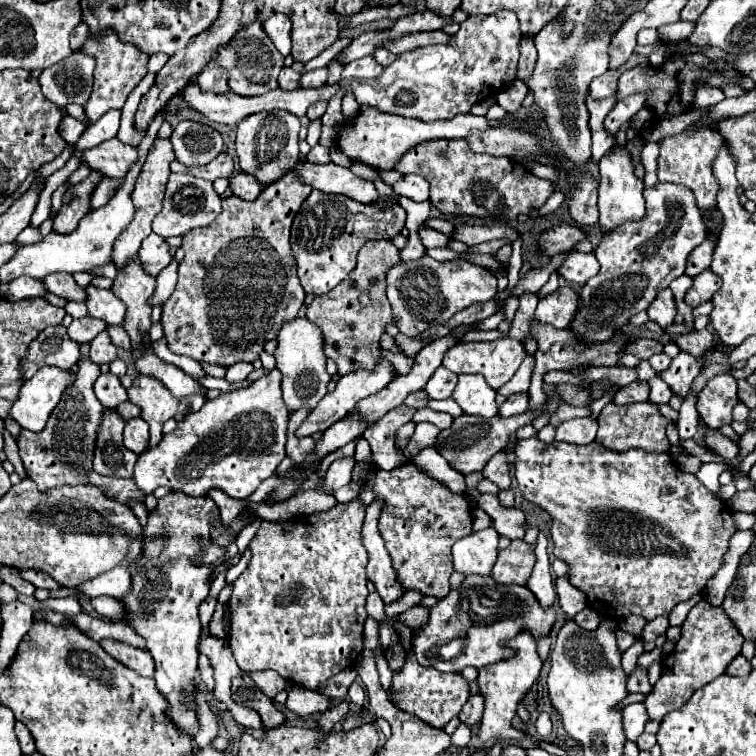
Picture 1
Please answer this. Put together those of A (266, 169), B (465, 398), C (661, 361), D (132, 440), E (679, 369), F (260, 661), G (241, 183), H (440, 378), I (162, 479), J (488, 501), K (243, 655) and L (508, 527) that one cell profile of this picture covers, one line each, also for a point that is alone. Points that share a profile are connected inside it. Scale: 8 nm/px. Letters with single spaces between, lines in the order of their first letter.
A
B
C
D
E
F K
G
H
I
J L

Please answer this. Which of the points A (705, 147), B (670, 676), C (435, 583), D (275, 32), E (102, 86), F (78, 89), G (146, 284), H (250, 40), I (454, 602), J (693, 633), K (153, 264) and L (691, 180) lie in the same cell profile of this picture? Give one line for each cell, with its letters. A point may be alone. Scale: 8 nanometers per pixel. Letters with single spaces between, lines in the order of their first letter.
A L
B J
C
D
E
F
G
H
I
K

